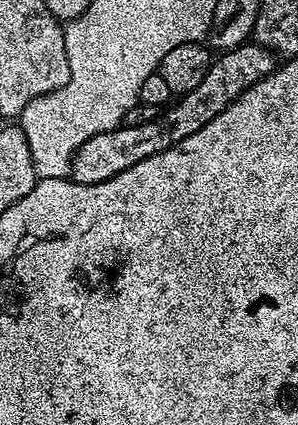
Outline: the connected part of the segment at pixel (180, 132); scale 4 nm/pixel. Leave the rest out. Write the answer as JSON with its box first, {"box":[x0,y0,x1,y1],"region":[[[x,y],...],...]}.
{"box":[70,43,276,185],"region":[[[244,43],[235,49],[220,52],[212,60],[209,71],[205,71],[205,79],[201,79],[193,91],[182,94],[178,100],[166,106],[155,121],[137,127],[120,125],[118,129],[110,129],[101,135],[93,135],[93,139],[85,139],[85,143],[81,143],[81,147],[77,147],[71,157],[70,180],[82,185],[105,183],[105,179],[113,179],[113,175],[129,171],[133,163],[141,163],[141,159],[149,159],[149,155],[169,151],[169,147],[181,143],[181,139],[189,139],[193,131],[201,131],[209,119],[221,115],[229,103],[238,99],[253,83],[268,77],[275,68],[276,54],[264,45]]]}

